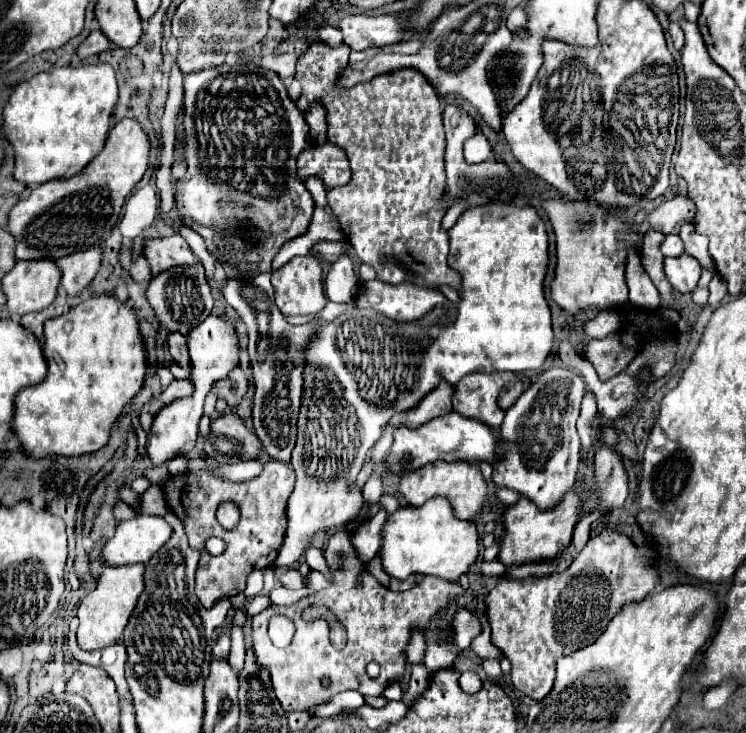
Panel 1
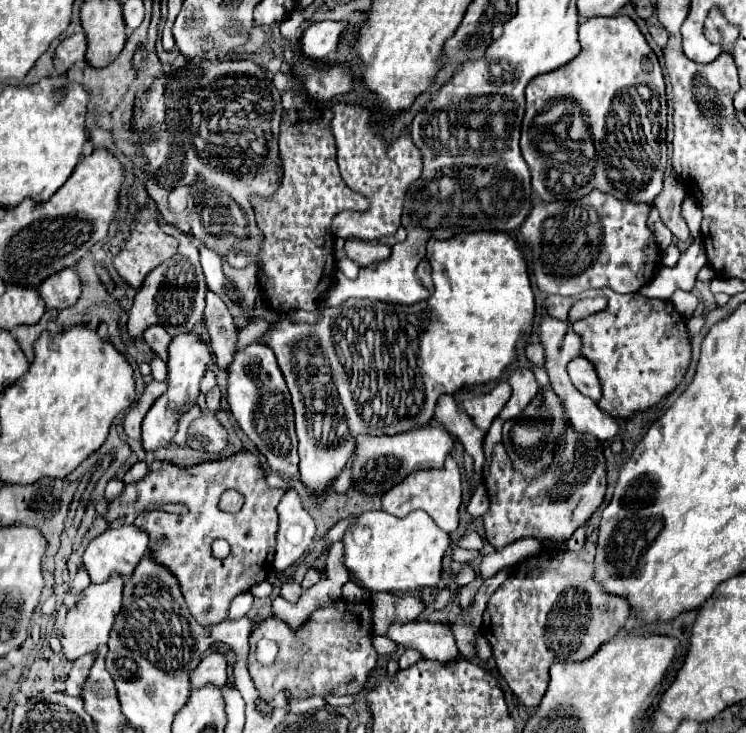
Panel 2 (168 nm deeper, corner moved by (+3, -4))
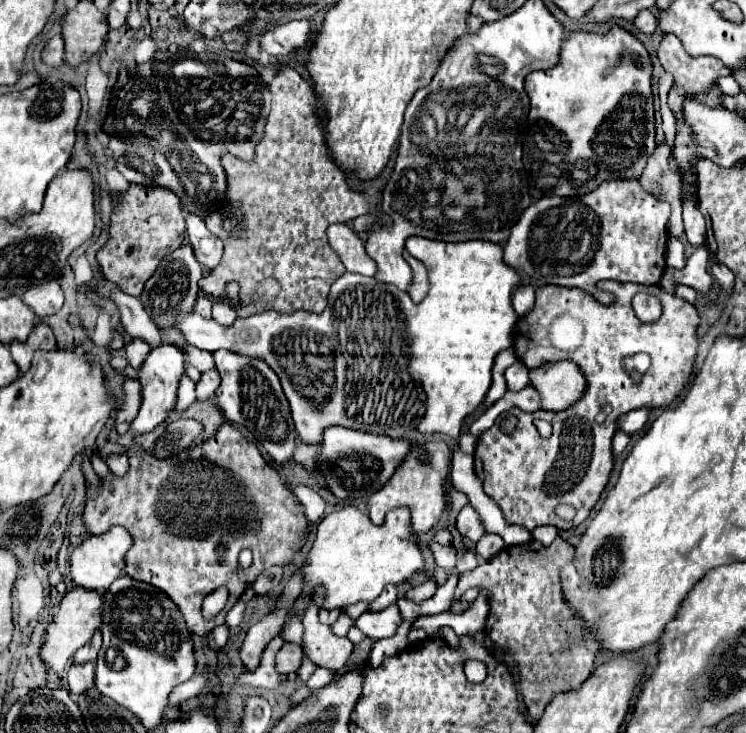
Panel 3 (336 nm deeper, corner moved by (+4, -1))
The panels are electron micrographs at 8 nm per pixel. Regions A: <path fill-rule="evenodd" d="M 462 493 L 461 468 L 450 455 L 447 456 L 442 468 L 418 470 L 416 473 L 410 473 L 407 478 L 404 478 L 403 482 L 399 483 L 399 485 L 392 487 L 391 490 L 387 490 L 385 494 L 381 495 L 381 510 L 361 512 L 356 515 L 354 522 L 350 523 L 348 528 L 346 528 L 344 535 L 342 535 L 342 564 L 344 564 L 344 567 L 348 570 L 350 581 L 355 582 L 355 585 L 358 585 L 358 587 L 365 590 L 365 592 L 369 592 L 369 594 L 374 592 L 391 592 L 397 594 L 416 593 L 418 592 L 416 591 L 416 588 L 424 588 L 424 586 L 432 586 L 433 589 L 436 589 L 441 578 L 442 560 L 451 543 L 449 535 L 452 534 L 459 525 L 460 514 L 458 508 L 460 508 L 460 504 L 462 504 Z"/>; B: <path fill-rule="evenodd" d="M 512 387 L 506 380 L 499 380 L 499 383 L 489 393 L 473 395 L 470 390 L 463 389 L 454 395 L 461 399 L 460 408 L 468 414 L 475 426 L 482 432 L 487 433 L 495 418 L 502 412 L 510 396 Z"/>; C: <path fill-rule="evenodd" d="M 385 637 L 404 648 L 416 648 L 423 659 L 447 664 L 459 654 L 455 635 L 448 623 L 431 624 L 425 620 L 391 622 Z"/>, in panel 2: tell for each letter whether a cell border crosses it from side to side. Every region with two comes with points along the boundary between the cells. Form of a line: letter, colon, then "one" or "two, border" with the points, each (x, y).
A: two, border (381, 510), (383, 509), (396, 516), (403, 516), (414, 509), (422, 509), (448, 535)
B: one
C: one

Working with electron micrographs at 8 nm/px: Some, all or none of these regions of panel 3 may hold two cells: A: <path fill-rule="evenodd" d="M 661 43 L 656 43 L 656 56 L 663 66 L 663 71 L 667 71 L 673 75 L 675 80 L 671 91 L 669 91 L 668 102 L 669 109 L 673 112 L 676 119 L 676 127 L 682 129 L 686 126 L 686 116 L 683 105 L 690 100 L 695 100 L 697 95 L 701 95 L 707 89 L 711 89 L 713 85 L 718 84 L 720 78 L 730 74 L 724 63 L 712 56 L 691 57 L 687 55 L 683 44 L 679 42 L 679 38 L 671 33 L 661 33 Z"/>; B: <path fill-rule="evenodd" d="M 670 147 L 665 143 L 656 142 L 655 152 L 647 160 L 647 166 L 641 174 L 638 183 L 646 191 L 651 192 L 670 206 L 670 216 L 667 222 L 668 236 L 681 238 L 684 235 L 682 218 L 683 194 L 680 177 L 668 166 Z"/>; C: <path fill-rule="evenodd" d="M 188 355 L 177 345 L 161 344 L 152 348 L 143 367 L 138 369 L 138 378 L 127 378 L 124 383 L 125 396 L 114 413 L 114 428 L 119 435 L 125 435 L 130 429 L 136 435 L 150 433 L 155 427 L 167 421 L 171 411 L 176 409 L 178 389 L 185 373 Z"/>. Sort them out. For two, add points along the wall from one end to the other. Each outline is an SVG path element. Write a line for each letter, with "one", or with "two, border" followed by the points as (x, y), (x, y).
A: one
B: one
C: two, border (138, 378), (141, 385), (141, 402), (138, 412), (130, 422), (130, 428)

